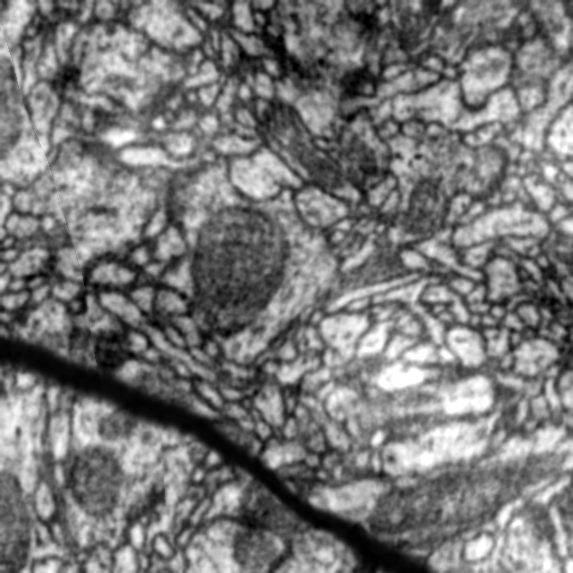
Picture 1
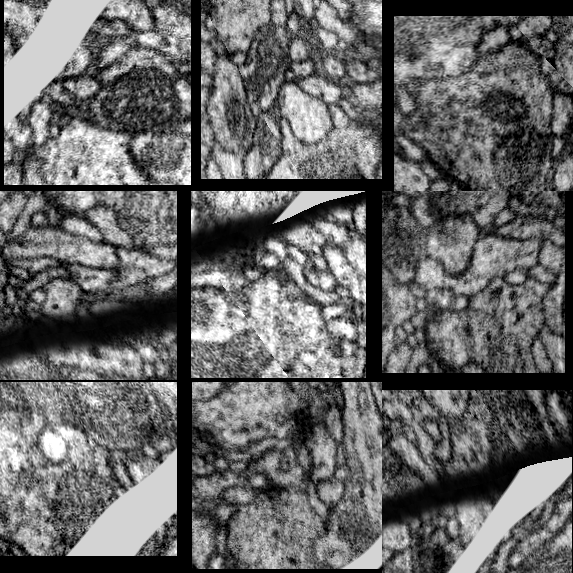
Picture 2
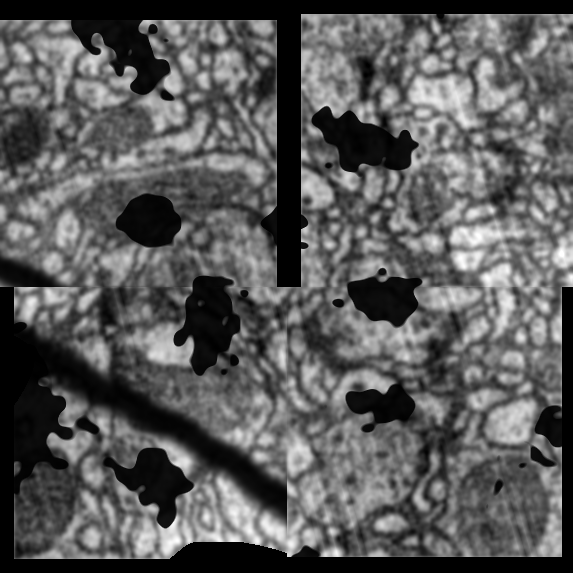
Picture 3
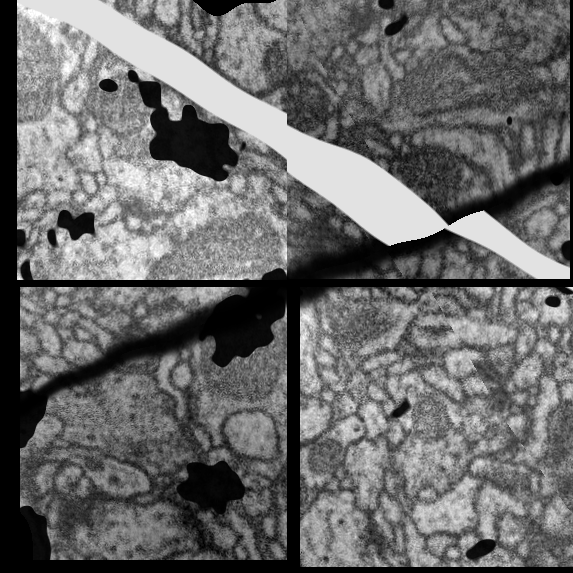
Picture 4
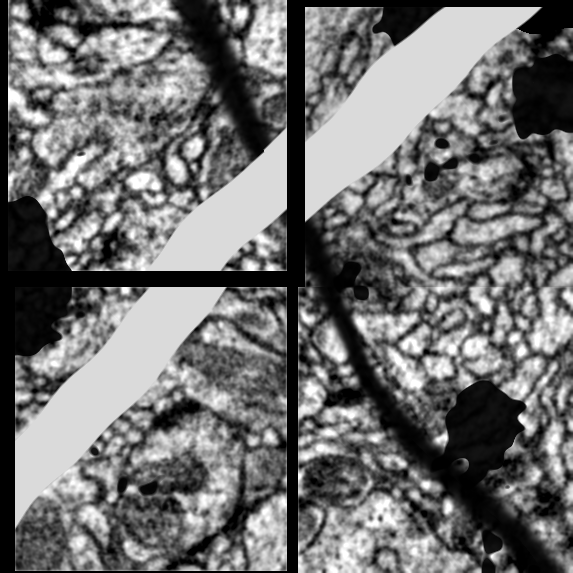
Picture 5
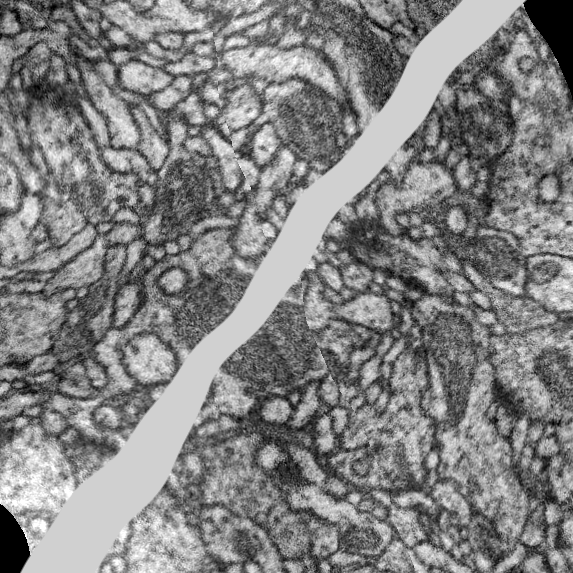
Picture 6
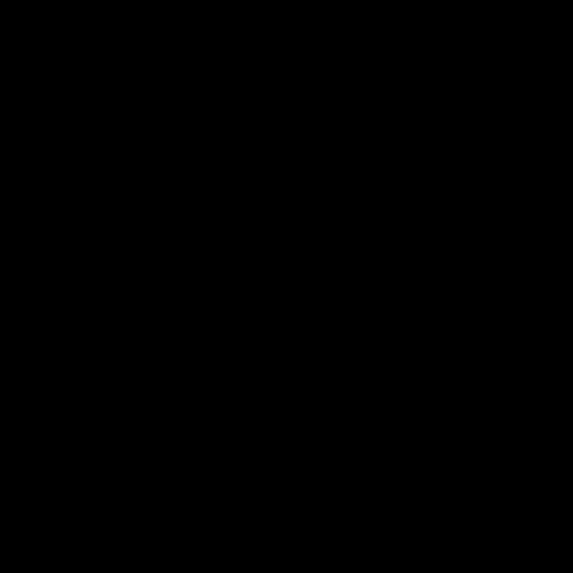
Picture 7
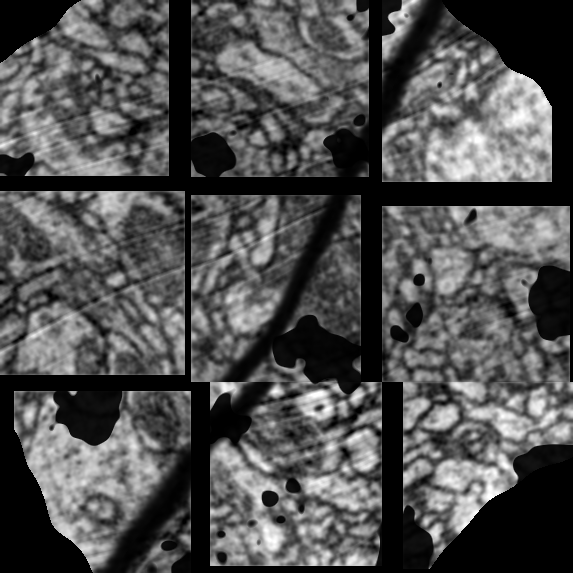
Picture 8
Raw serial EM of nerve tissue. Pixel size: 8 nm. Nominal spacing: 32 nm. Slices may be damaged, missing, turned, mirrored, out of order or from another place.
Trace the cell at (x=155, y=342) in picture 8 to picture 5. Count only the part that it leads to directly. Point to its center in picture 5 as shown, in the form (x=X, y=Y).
(x=330, y=432)

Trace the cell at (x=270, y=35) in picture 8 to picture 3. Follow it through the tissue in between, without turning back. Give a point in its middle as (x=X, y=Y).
(x=370, y=462)

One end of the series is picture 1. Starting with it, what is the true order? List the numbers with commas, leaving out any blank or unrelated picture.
1, 2, 3, 4, 5, 6, 8

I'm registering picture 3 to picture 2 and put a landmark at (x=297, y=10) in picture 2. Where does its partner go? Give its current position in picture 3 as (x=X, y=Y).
(x=513, y=325)

